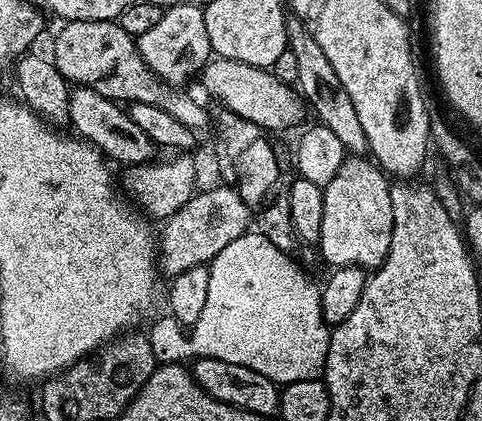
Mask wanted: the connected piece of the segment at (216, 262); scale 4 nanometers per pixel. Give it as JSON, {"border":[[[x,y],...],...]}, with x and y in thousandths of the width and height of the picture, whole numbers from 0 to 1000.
{"border":[[[515,549],[504,553],[475,587],[459,594],[459,606],[450,606],[438,618],[434,632],[434,701],[425,708],[425,732],[417,736],[417,748],[409,755],[409,767],[392,777],[392,789],[382,774],[369,770],[361,753],[340,748],[330,753],[313,772],[313,784],[303,793],[309,815],[317,824],[317,843],[330,867],[359,867],[365,862],[388,862],[398,853],[432,848],[434,853],[467,853],[467,862],[492,862],[498,872],[519,872],[523,881],[535,881],[537,888],[550,891],[550,900],[566,900],[571,912],[585,919],[600,910],[618,905],[649,905],[668,898],[674,853],[683,843],[683,815],[687,812],[687,781],[670,767],[670,741],[666,739],[666,701],[662,698],[664,679],[651,677],[641,660],[629,651],[629,639],[610,620],[604,601],[583,596],[550,568],[550,558],[535,549]]]}

